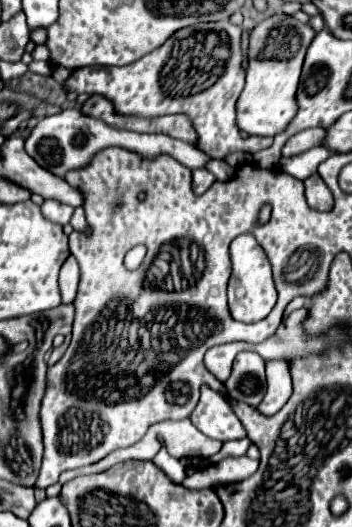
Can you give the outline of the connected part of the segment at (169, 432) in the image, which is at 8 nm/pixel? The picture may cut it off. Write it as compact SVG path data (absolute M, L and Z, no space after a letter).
M184 419L184 421L160 421L160 423L152 425L152 427L148 429L148 433L144 435L144 439L138 441L136 445L126 447L126 449L118 449L118 451L110 453L110 455L108 455L106 459L102 459L98 465L94 463L94 465L76 469L76 471L65 471L60 475L59 483L63 485L70 479L78 477L78 475L92 475L92 473L98 473L98 471L106 471L106 469L110 469L110 467L114 467L114 465L118 465L118 463L124 463L124 461L150 461L162 447L164 447L172 457L176 457L176 459L182 459L182 457L186 457L186 459L192 459L192 457L206 459L206 457L218 453L218 451L222 449L222 443L220 443L220 441L214 441L214 439L210 439L210 437L206 437L206 435L202 435L202 433L190 423L190 419Z

